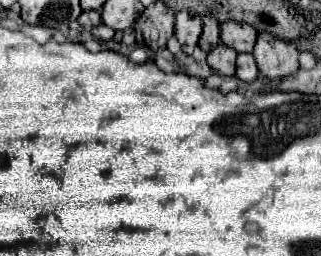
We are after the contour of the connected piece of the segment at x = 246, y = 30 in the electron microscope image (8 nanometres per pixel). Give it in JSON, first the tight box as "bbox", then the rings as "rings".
{"bbox":[221,21,257,53],"rings":[[[223,21],[221,23],[221,41],[227,47],[233,47],[237,53],[251,53],[255,47],[257,31],[241,21]]]}

